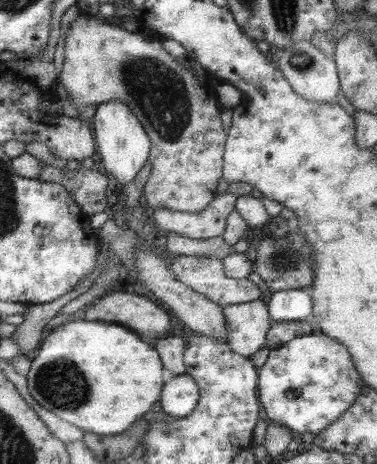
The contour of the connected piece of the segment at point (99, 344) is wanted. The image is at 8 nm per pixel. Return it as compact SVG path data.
M71 321L58 324L39 345L27 374L30 395L44 409L84 432L116 435L128 431L144 413L160 399L164 379L161 355L140 335L130 333L124 326L99 321Z

